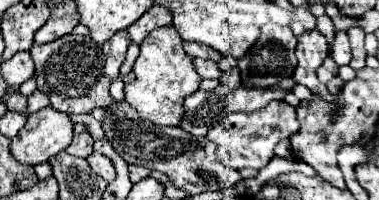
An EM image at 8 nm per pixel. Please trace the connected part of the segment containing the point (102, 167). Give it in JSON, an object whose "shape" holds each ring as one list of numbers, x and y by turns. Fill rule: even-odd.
{"shape":[[91,153,91,155,87,157,87,161,89,161,91,169,93,169,97,175,101,175,105,181,113,181,113,179,117,177,117,173,115,173,115,165,111,163,109,157,99,155,99,153]]}

